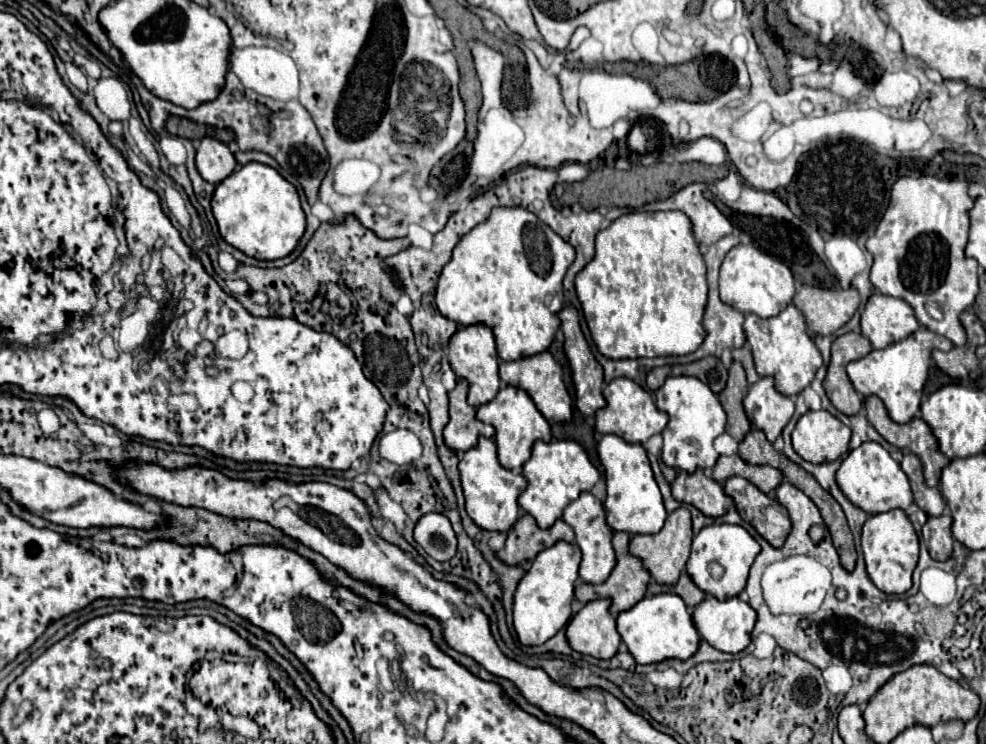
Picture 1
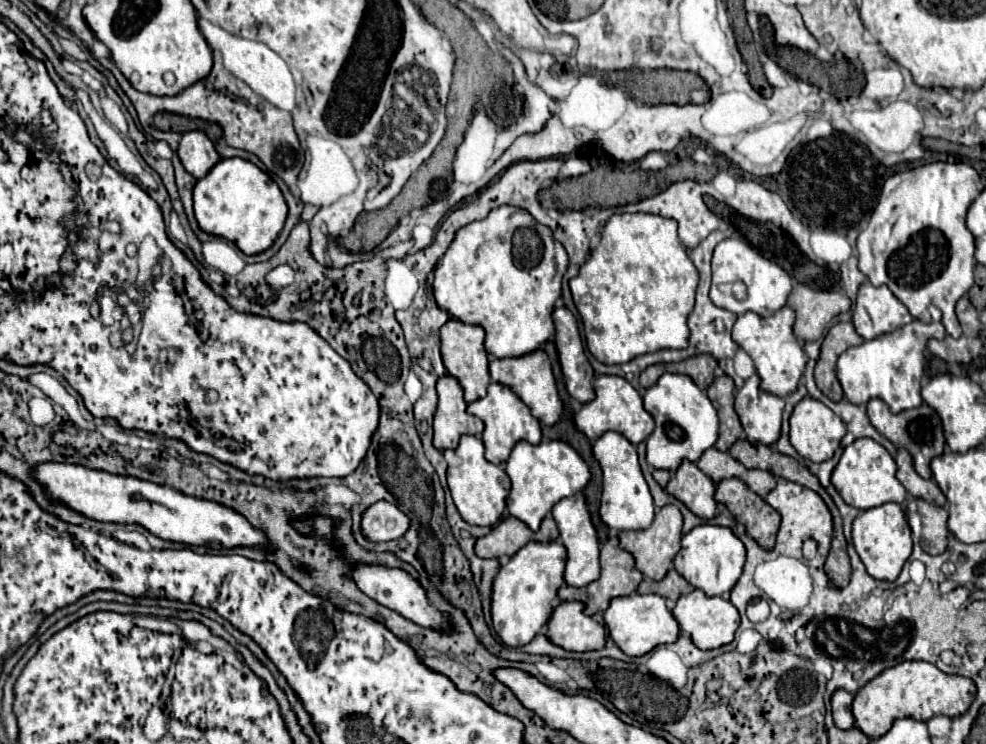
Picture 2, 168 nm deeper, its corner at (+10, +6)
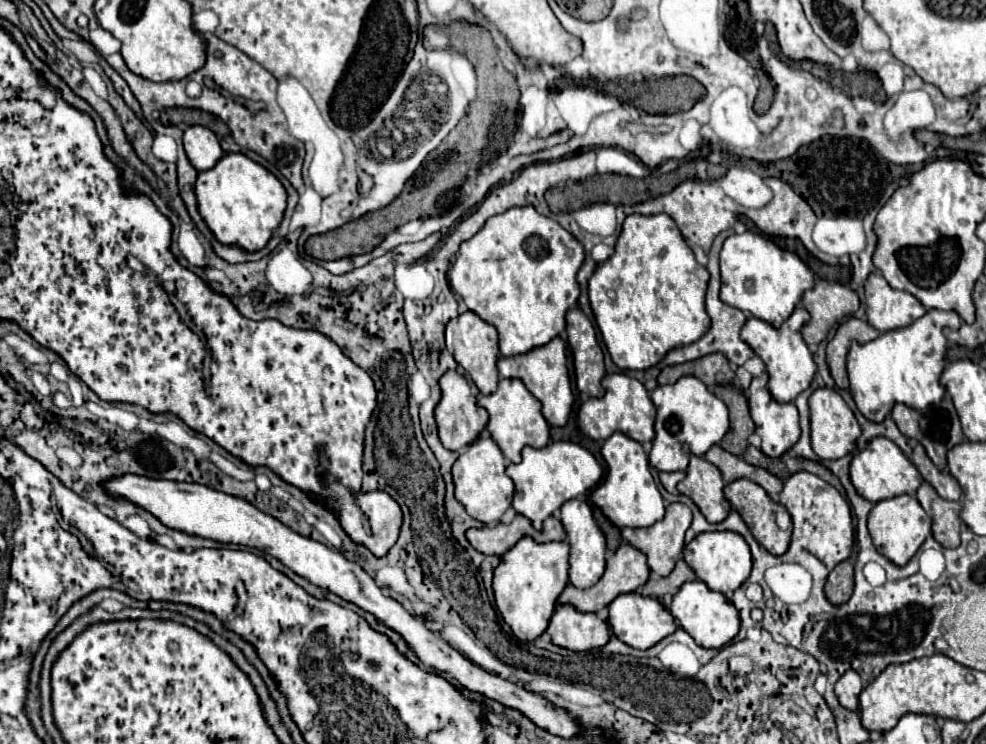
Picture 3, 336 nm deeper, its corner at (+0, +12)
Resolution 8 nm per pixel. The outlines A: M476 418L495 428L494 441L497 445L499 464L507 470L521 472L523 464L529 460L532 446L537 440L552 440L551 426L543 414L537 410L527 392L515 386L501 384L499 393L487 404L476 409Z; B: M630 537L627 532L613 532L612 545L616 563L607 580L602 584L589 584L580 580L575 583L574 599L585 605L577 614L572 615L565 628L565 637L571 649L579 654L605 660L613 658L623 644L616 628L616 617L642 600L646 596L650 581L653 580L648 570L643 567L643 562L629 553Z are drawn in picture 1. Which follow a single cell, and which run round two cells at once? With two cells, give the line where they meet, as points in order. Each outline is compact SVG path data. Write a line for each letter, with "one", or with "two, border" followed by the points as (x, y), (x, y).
A: one
B: two, border (584, 603), (591, 599), (605, 597), (610, 602), (609, 612), (615, 617)

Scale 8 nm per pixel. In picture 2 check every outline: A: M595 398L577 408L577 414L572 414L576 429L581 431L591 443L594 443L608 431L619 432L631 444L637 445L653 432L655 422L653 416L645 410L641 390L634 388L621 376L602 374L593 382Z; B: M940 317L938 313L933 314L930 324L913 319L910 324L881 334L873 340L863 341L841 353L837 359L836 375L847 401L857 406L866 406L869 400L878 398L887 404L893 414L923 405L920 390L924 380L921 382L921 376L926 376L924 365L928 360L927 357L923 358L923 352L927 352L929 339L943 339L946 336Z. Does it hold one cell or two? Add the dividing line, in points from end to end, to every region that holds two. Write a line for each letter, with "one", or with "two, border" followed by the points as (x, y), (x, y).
A: one
B: one

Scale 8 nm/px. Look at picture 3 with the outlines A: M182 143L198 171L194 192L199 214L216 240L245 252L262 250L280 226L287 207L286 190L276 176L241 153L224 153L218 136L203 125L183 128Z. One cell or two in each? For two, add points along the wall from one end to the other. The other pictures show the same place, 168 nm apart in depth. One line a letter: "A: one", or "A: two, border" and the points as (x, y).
A: two, border (224, 153), (211, 167), (198, 172)

